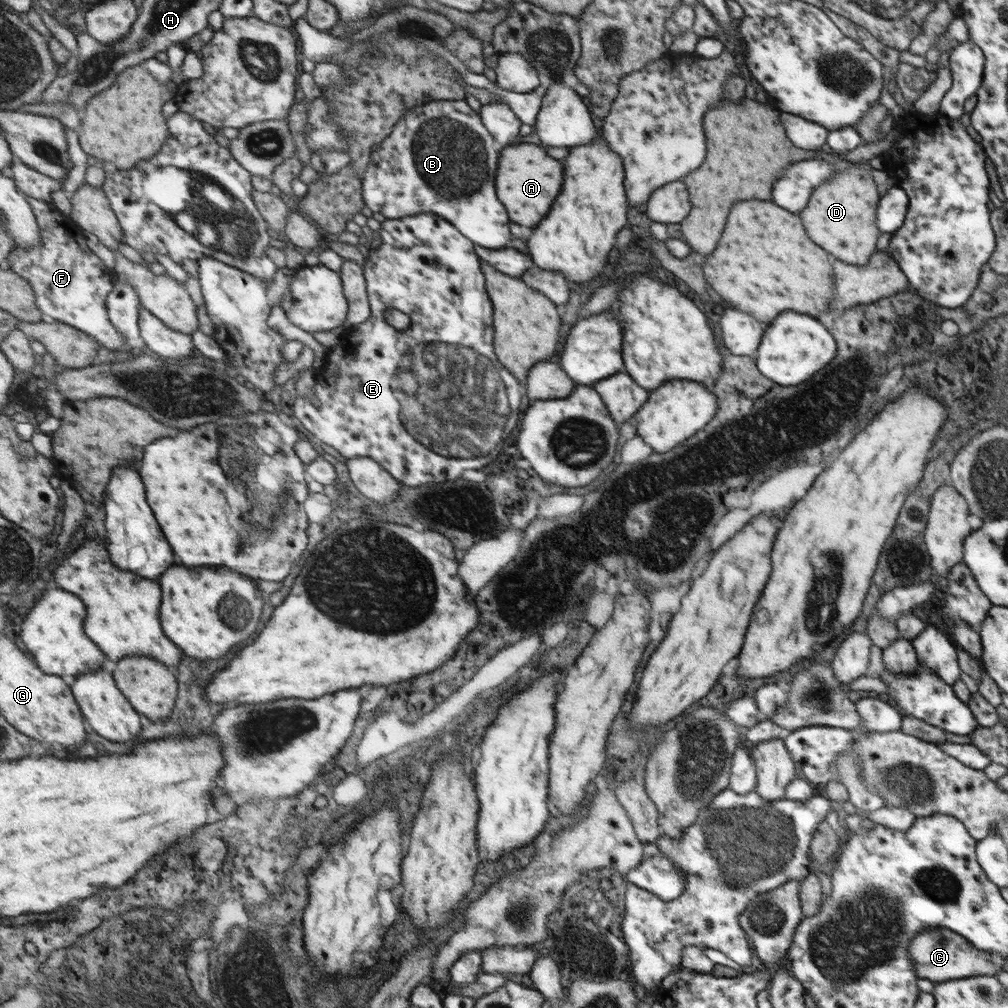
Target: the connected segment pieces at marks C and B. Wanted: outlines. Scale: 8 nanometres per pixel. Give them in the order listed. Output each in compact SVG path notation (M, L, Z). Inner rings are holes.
M924 928L912 938L908 946L909 956L912 957L913 966L916 969L917 978L924 978L934 983L964 979L969 976L987 975L995 976L1001 971L1004 956L990 953L969 944L965 937L955 934L947 928Z
M441 100L430 101L429 103L419 105L412 111L405 113L403 118L395 124L392 129L392 133L378 143L376 149L371 149L369 155L370 162L367 166L367 170L363 172L363 195L365 200L365 206L372 212L379 212L386 219L400 219L404 216L419 215L425 213L431 213L440 216L443 220L450 221L465 237L468 237L470 241L475 245L479 245L485 248L496 249L505 248L511 238L509 234L509 220L505 216L505 210L501 206L501 202L495 198L495 190L493 190L493 180L495 180L495 162L497 162L497 150L493 148L493 140L491 135L485 126L481 126L479 115L466 104L464 100Z

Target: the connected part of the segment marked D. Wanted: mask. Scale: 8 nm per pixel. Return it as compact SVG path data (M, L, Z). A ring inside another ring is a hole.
M845 163L846 167L813 190L808 206L799 212L799 216L805 222L805 228L809 228L809 236L813 236L815 244L821 244L821 248L833 252L837 260L862 265L868 262L879 236L875 214L880 198L871 174L859 163Z

